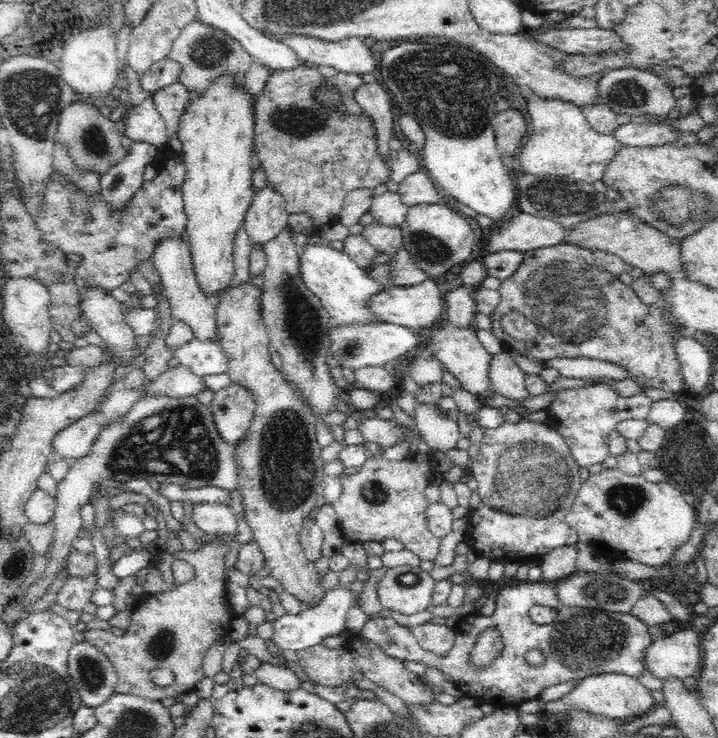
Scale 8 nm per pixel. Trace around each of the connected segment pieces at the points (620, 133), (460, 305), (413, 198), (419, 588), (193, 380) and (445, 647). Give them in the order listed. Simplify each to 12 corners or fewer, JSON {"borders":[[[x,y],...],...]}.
{"borders":[[[633,119],[618,125],[622,145],[647,147],[673,143],[678,128]],[[474,289],[445,294],[445,320],[476,329]],[[424,169],[406,176],[398,191],[408,208],[436,204],[436,186]],[[420,566],[382,576],[383,608],[410,616],[430,608],[434,578]],[[186,365],[169,367],[142,397],[164,393],[172,398],[197,395],[202,377]],[[430,622],[407,627],[420,646],[446,656],[455,630]]]}

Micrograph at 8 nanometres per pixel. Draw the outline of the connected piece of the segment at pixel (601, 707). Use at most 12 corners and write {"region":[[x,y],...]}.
{"region":[[637,677],[579,679],[542,711],[582,711],[627,722],[658,705]]}

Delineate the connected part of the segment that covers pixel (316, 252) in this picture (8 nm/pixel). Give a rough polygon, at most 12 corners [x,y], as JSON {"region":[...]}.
{"region":[[306,244],[300,274],[336,327],[377,323],[378,285],[344,251]]}

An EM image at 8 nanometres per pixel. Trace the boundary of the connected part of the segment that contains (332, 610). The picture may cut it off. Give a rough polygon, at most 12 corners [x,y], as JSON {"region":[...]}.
{"region":[[350,588],[273,622],[278,650],[298,652],[345,633]]}

